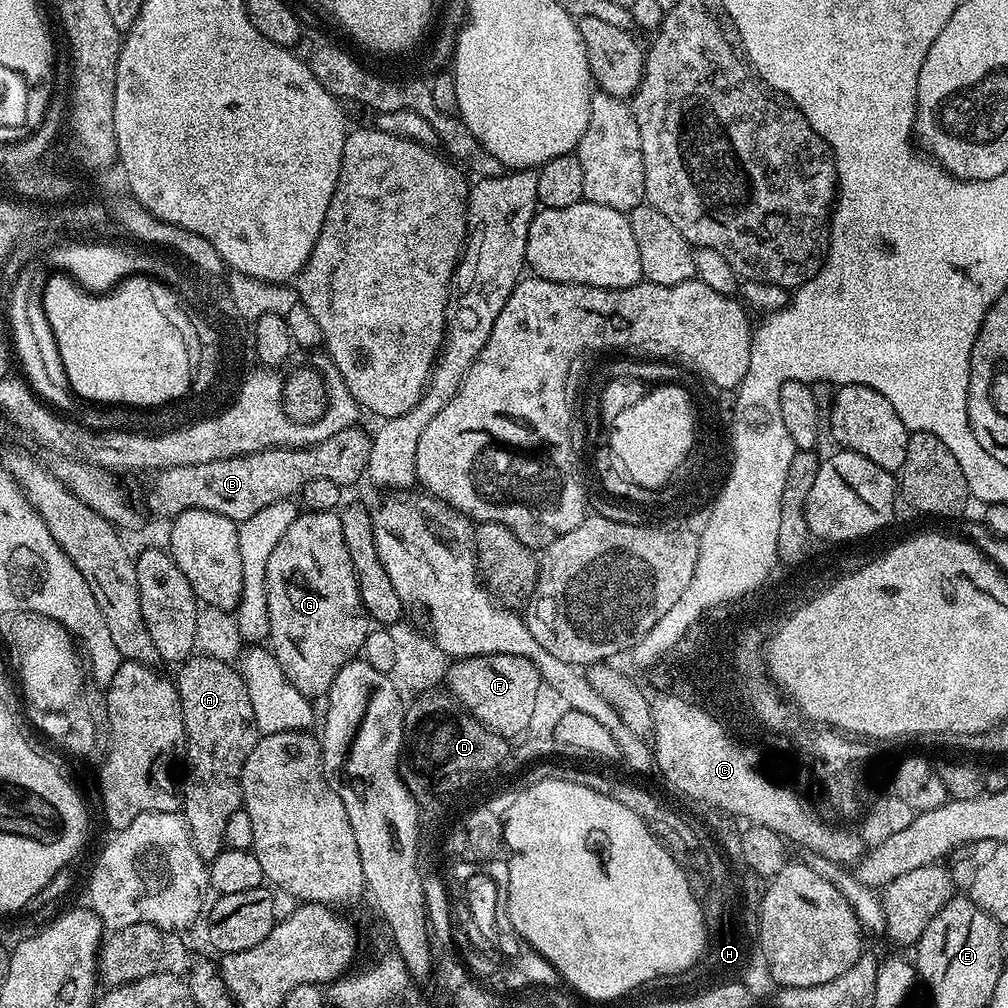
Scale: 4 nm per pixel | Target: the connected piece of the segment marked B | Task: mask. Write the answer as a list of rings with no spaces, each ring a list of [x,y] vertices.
[[[353,426],[346,430],[338,430],[338,434],[326,438],[320,444],[310,444],[306,448],[271,447],[264,452],[249,452],[243,456],[232,456],[228,460],[215,460],[194,466],[161,468],[147,477],[149,480],[144,488],[145,505],[143,504],[143,507],[145,509],[148,507],[156,516],[167,516],[167,518],[173,518],[182,514],[183,511],[197,508],[213,511],[239,522],[249,518],[264,506],[295,497],[300,489],[306,486],[306,482],[314,482],[314,478],[330,478],[330,482],[341,486],[354,483],[359,476],[365,475],[371,445],[371,435],[367,431],[364,433],[360,426]]]

